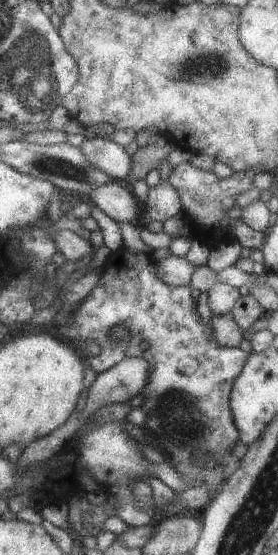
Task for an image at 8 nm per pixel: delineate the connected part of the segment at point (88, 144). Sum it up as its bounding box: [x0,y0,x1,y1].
[78,137,131,179]

